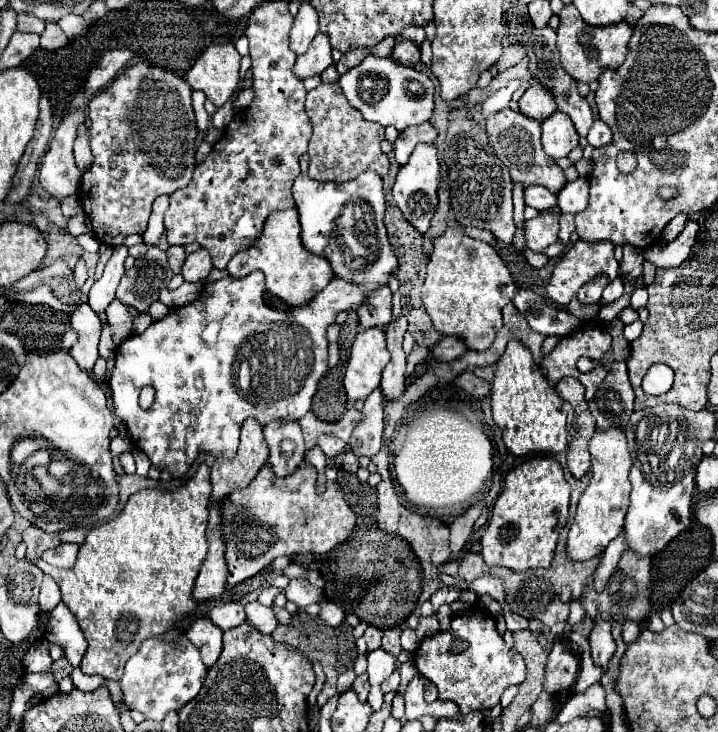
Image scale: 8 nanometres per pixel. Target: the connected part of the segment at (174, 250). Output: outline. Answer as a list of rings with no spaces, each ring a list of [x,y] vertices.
[[[169,246],[167,248],[167,258],[169,258],[169,266],[173,270],[173,274],[179,274],[179,268],[183,264],[183,260],[187,258],[183,246]]]

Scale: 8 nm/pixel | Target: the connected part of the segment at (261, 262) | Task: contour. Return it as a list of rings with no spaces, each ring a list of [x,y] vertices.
[[[295,208],[273,212],[265,222],[265,228],[263,228],[259,240],[249,250],[237,252],[229,260],[229,264],[227,264],[229,276],[245,278],[253,270],[261,270],[265,274],[267,290],[273,296],[285,300],[289,306],[295,306],[295,308],[305,306],[307,302],[311,302],[315,298],[315,294],[319,290],[323,290],[331,282],[331,278],[335,274],[331,274],[331,264],[327,262],[327,258],[319,258],[317,254],[303,250],[303,242],[301,242],[299,234],[301,234],[301,226],[299,226],[299,216],[297,216]]]

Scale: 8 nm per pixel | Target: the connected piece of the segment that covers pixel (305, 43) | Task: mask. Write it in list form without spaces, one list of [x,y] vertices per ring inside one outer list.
[[[303,2],[291,28],[291,50],[295,54],[305,54],[317,32],[319,32],[319,24],[317,24],[315,8],[311,6],[311,2]]]

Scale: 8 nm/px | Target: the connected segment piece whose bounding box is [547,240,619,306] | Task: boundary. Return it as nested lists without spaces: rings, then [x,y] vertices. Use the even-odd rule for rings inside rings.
[[[583,240],[575,242],[575,244],[563,254],[563,258],[557,262],[557,266],[555,266],[555,270],[553,270],[553,276],[551,276],[549,284],[547,284],[547,294],[549,294],[549,298],[551,298],[553,302],[557,302],[559,306],[567,306],[569,298],[571,298],[573,294],[577,294],[577,290],[579,290],[585,282],[589,282],[593,276],[597,276],[597,274],[607,274],[609,280],[613,280],[615,276],[619,276],[619,264],[617,264],[617,260],[613,258],[613,248],[615,248],[613,242],[583,242]]]

